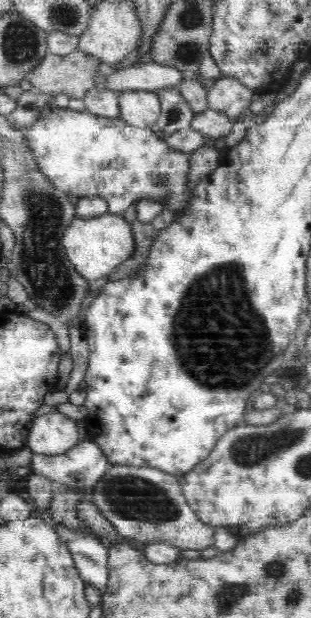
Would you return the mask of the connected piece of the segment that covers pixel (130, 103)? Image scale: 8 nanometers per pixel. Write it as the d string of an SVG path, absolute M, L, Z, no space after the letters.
M125 91L119 95L119 118L137 128L148 128L161 114L161 101L155 91Z

